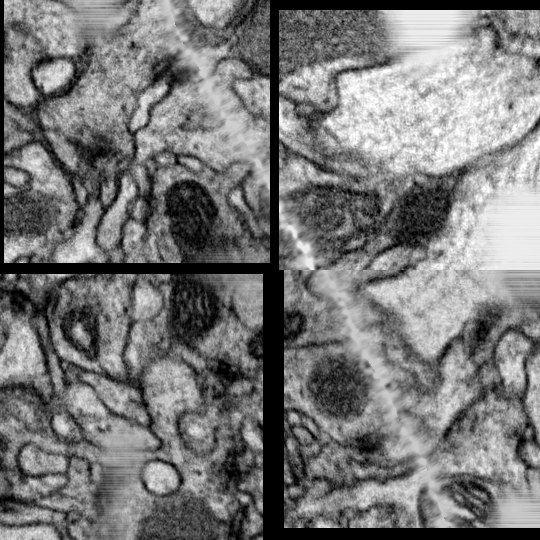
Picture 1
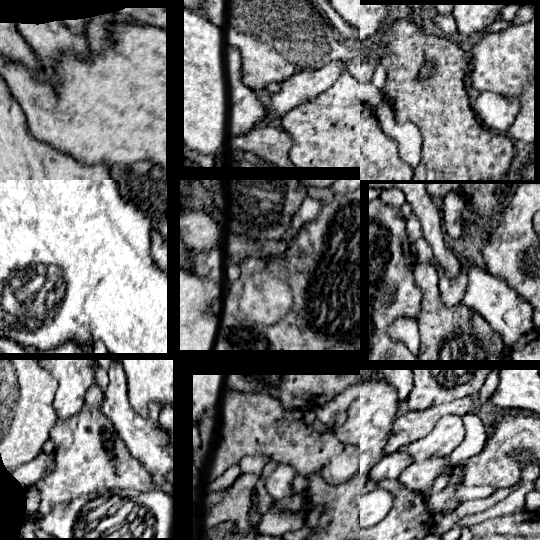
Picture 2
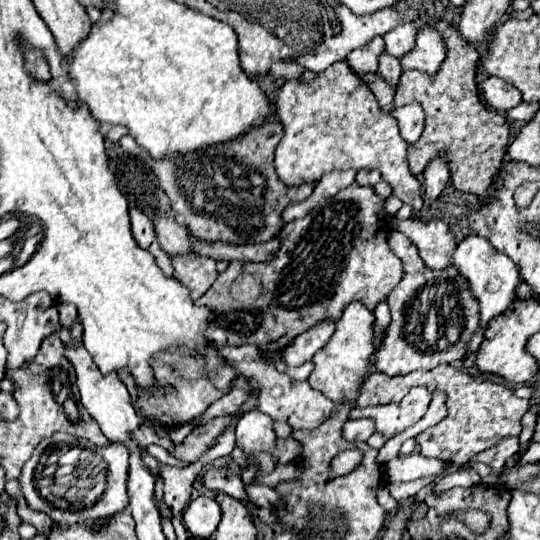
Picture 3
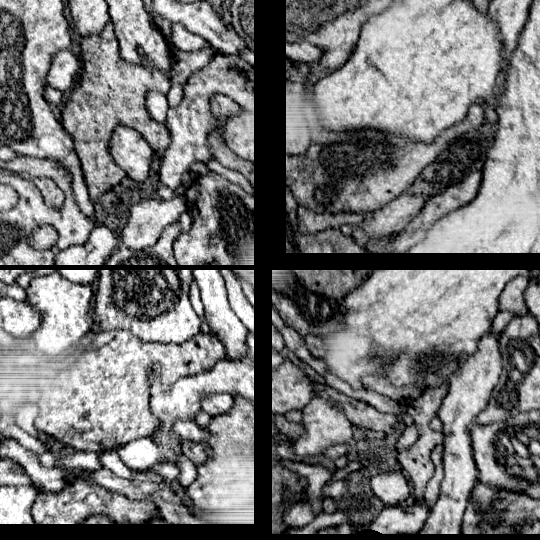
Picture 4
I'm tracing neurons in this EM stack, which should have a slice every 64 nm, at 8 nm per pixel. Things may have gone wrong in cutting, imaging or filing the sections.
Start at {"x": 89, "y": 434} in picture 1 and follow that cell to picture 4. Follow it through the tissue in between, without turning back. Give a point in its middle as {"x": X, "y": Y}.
{"x": 215, "y": 405}

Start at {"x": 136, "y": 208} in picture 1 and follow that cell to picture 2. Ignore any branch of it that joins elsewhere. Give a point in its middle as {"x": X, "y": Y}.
{"x": 422, "y": 251}

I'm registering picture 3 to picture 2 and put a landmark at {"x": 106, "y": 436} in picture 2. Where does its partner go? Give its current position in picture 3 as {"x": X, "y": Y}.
{"x": 60, "y": 381}

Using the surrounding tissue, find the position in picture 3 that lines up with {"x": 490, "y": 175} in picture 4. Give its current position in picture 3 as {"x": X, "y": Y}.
{"x": 118, "y": 209}

